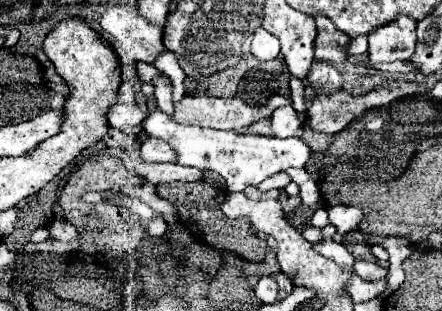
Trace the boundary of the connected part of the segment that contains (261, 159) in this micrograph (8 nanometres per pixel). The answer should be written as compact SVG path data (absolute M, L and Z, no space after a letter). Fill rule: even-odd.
M154 111L144 121L142 127L148 135L160 137L170 143L176 153L176 165L198 167L202 171L212 169L220 173L228 185L228 191L244 191L248 185L258 185L266 177L290 167L304 167L310 156L310 149L300 137L276 139L276 137L256 137L247 127L237 131L216 131L192 125L178 125L168 119L166 113Z

